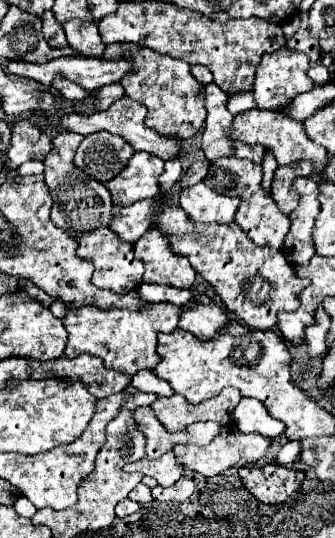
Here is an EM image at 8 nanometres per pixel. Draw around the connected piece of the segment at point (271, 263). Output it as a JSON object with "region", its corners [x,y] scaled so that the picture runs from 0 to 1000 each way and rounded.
{"region":[[[490,370],[490,396],[466,407],[460,422],[507,437],[513,467],[555,474],[573,496],[639,530],[675,574],[710,586],[710,593],[722,593],[746,612],[818,612],[830,600],[830,582],[884,578],[890,548],[907,530],[919,530],[919,519],[896,519],[872,507],[872,496],[842,467],[758,455],[704,414],[579,414],[537,385],[519,385]]]}

